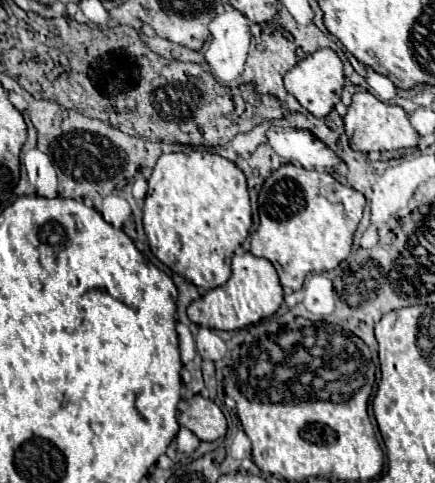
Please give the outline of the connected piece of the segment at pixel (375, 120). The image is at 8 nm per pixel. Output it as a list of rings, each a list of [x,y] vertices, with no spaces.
[[[356,92],[352,96],[352,104],[348,114],[344,116],[346,136],[350,140],[350,148],[358,152],[382,152],[382,150],[398,150],[398,148],[414,148],[418,144],[418,132],[412,128],[408,114],[396,104],[384,104],[370,92]]]

